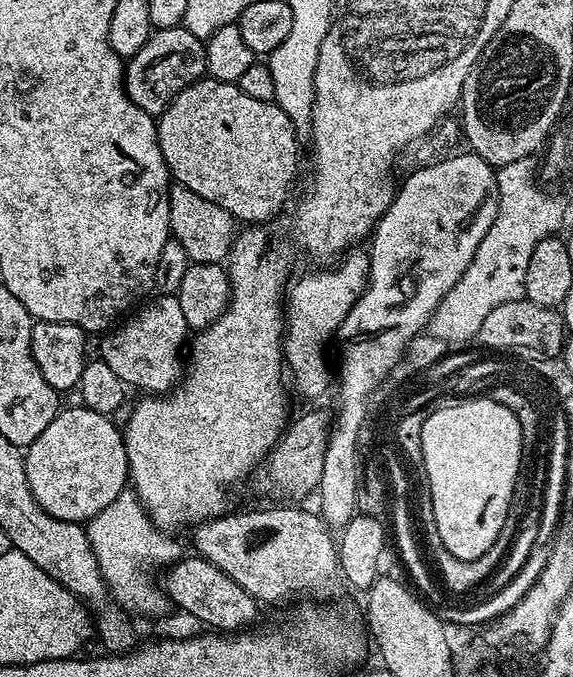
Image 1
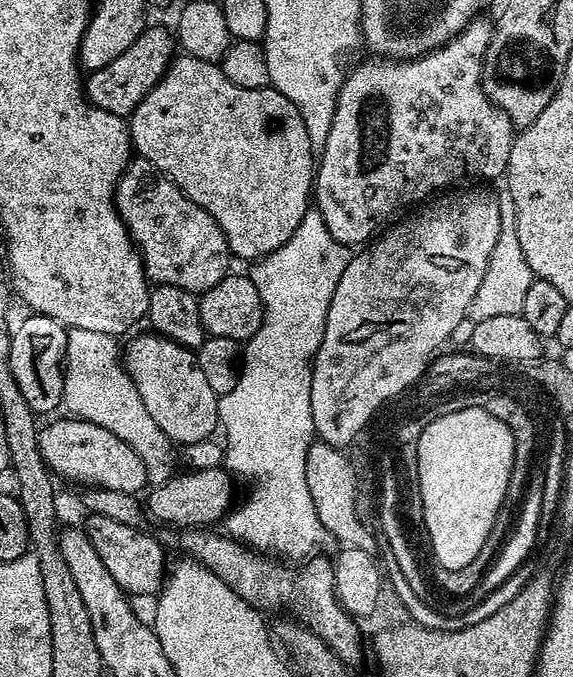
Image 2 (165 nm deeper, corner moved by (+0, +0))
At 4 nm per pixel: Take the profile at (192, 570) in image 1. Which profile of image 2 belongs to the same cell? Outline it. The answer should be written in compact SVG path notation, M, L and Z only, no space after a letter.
M97 512L91 513L87 518L89 520L83 521L82 527L90 538L90 546L98 550L98 558L102 558L106 570L110 570L120 589L132 596L159 593L166 579L165 545L157 537L156 541L154 537L147 536L147 531L114 522L114 518L102 518L102 514Z

